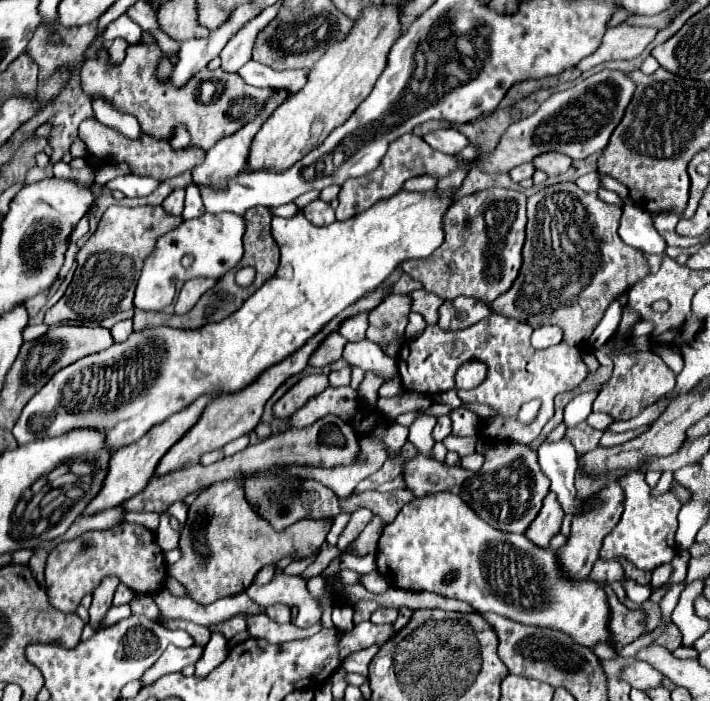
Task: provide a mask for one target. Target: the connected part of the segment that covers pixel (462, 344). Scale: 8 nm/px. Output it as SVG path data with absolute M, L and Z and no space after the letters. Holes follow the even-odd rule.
M491 315L467 329L461 331L443 331L439 325L431 325L423 331L423 335L411 339L407 343L407 359L405 345L397 357L401 385L407 391L417 391L425 395L437 395L455 389L455 373L457 369L471 361L479 359L487 365L487 377L483 383L469 391L457 391L463 401L479 401L491 405L501 411L501 419L489 419L487 431L491 439L505 441L515 439L519 443L531 443L539 437L543 425L553 417L553 399L557 393L573 391L585 377L587 365L581 359L581 347L565 347L565 343L553 345L549 349L533 349L529 343L531 327L517 319L509 319L503 315ZM531 399L541 399L543 407L539 409L537 419L531 425L521 425L511 419L521 405Z

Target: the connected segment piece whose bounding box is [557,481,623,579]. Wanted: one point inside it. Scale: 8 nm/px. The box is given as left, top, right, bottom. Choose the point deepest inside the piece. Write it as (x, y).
(589, 529)

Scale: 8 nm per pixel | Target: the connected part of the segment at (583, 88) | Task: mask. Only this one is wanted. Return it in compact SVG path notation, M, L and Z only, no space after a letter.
M603 69L567 91L551 95L539 109L527 119L513 123L501 137L495 153L481 159L481 167L489 173L505 173L513 167L533 161L541 153L559 151L573 161L587 159L589 155L603 151L617 123L621 121L625 107L635 91L635 83L623 71Z

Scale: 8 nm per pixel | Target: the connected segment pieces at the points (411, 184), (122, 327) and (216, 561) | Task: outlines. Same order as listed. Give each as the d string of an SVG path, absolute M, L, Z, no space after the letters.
M423 175L409 179L403 188L408 191L425 192L435 189L437 180L431 176Z
M129 319L129 321L119 321L117 325L113 325L113 327L111 327L111 337L113 337L113 341L115 341L115 343L125 341L125 339L129 337L129 333L131 333L131 325L133 325L131 319Z
M243 477L229 479L203 491L191 505L187 523L181 529L181 559L171 565L171 575L185 587L187 597L199 605L209 605L217 599L243 593L261 567L273 565L283 557L301 561L317 553L333 525L333 519L301 519L277 533L267 521L251 511L241 481Z

